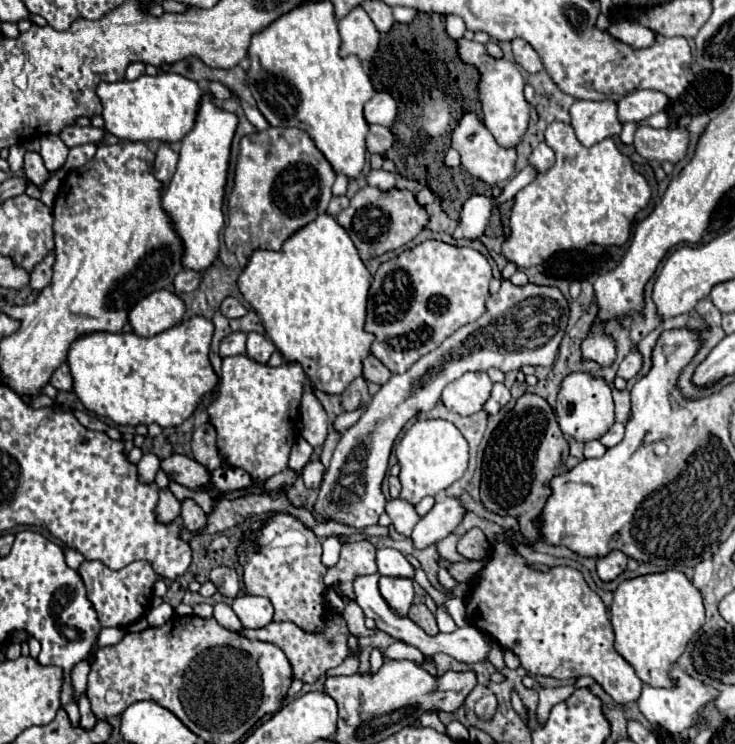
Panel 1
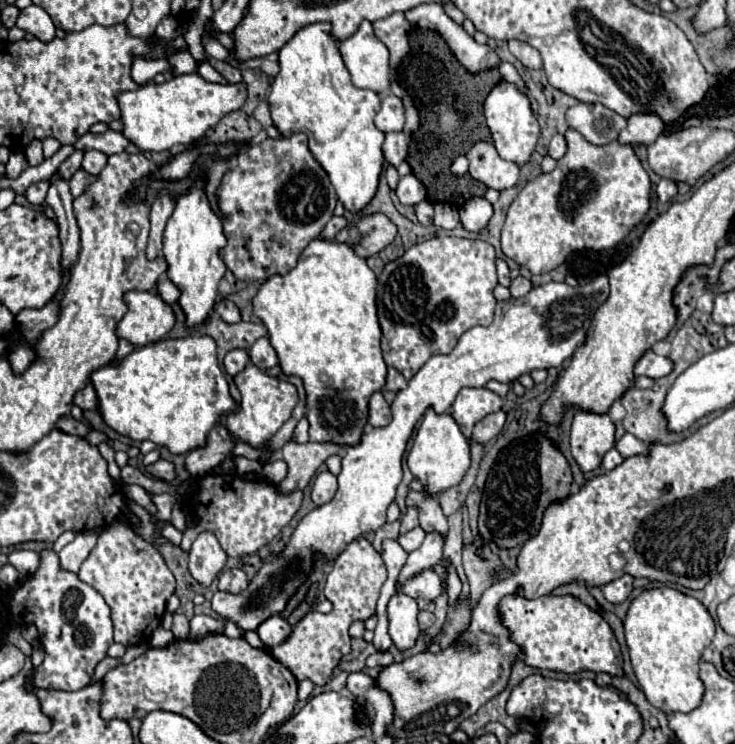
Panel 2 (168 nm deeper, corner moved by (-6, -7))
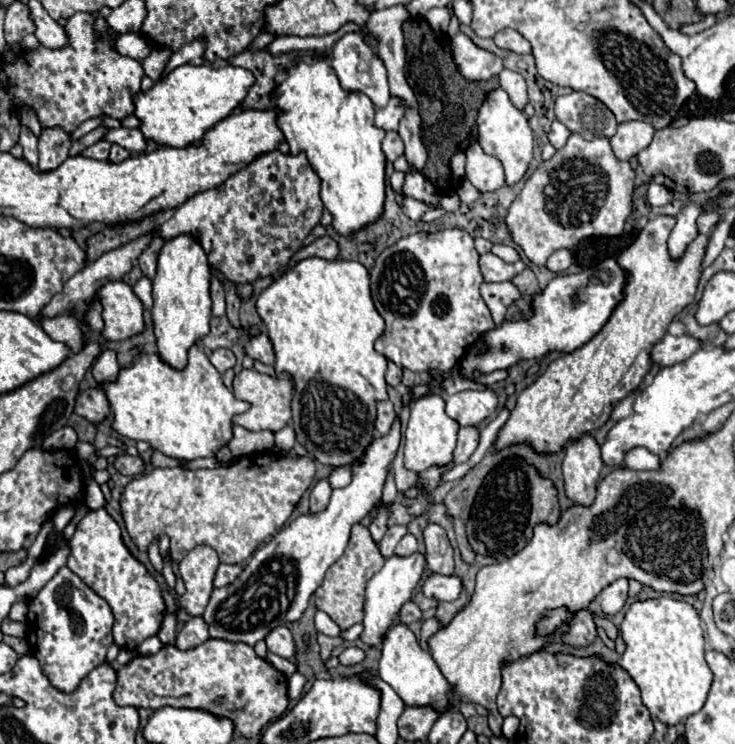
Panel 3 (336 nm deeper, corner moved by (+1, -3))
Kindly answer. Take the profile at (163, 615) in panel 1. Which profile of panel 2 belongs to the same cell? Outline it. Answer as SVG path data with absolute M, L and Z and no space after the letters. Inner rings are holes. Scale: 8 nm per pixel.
M160 626L160 628L154 630L154 634L152 634L152 638L150 638L150 646L152 646L152 648L166 648L172 640L174 640L172 632L170 632L170 630L164 630L164 628Z

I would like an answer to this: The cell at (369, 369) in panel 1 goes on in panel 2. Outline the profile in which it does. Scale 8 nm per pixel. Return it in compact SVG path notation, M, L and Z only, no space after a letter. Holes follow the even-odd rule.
M388 368L388 378L386 378L386 390L394 390L394 392L398 392L398 390L402 390L402 388L406 388L406 378L396 370L396 368Z

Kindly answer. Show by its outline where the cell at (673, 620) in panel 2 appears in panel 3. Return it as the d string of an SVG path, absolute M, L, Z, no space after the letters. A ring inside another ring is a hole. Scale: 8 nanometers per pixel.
M669 596L637 600L625 612L625 618L621 624L621 636L627 644L621 656L621 668L627 670L629 676L635 680L635 684L639 686L643 704L649 708L651 716L659 718L663 724L677 724L683 718L701 710L713 680L713 672L709 670L703 658L703 646L705 646L703 626L697 610L691 604Z

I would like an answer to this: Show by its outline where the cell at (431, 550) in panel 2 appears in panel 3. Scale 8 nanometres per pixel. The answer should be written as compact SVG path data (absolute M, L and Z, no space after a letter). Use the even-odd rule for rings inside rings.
M413 552L409 556L393 554L391 558L385 560L385 566L369 580L369 584L367 584L367 598L365 598L365 618L363 618L365 630L361 634L361 640L365 644L375 646L375 644L381 642L383 634L391 626L393 616L401 610L401 606L405 602L409 602L415 586L421 580L421 574L423 574L425 566L427 566L427 560L425 560L425 554L421 554L421 552Z

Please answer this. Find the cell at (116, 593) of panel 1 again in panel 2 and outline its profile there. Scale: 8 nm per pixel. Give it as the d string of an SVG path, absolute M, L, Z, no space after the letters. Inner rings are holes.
M122 520L102 528L96 546L78 570L78 578L104 596L112 610L114 640L124 646L150 642L152 632L160 626L166 612L166 600L176 588L174 576L156 546L134 534L134 530Z

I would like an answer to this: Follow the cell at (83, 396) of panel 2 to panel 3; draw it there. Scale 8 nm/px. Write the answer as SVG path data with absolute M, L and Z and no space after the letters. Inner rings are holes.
M87 388L79 392L75 402L75 412L93 424L101 422L109 414L109 404L105 398L105 392L101 388Z

